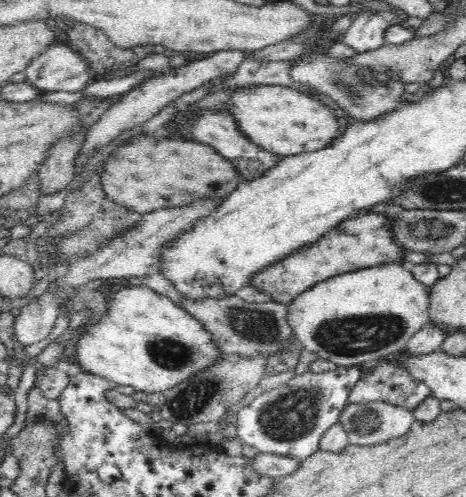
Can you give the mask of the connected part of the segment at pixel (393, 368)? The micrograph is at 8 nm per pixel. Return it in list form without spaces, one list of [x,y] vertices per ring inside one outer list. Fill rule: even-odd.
[[[384,359],[367,367],[365,378],[352,388],[349,394],[350,404],[367,402],[385,402],[413,411],[422,404],[432,389],[424,382],[415,380],[398,363]]]

